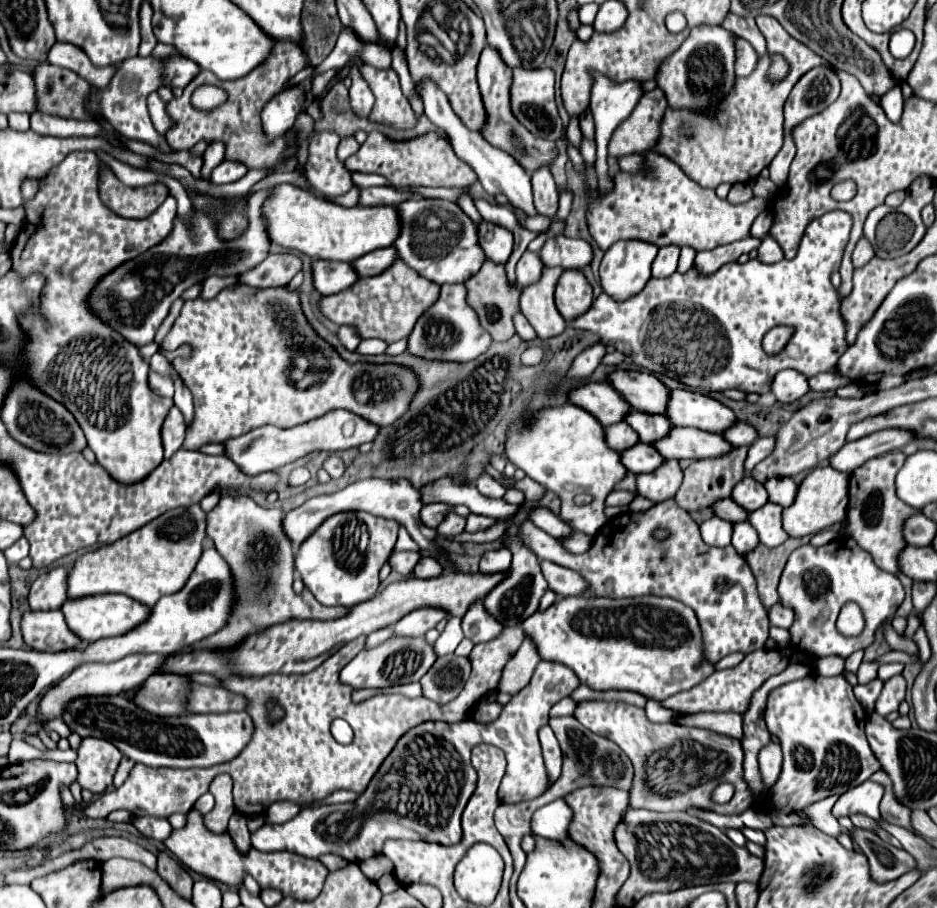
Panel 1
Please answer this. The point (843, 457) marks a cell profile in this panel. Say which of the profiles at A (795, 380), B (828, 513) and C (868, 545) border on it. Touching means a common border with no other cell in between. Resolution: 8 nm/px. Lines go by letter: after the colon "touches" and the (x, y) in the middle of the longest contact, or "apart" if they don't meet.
A: apart
B: touches (837, 470)
C: touches (873, 458)

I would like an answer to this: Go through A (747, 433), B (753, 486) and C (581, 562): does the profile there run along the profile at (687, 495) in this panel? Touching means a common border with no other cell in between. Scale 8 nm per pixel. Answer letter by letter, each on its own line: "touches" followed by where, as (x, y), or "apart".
A: touches (740, 446)
B: touches (734, 484)
C: touches (679, 505)

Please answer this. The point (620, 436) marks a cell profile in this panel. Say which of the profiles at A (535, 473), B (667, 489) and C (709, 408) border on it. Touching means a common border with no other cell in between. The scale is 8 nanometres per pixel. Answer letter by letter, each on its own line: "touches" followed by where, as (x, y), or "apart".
A: touches (607, 445)
B: apart
C: apart

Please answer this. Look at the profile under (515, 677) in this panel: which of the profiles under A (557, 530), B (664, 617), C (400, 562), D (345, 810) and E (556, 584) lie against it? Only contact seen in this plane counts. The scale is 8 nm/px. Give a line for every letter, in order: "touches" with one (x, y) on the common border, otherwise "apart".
A: apart
B: touches (534, 645)
C: apart
D: touches (529, 680)
E: apart

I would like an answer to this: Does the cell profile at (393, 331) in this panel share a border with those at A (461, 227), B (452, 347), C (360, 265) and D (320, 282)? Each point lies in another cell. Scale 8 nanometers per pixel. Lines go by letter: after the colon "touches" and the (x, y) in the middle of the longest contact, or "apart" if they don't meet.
A: touches (418, 272)
B: touches (424, 310)
C: touches (381, 273)
D: touches (340, 290)

